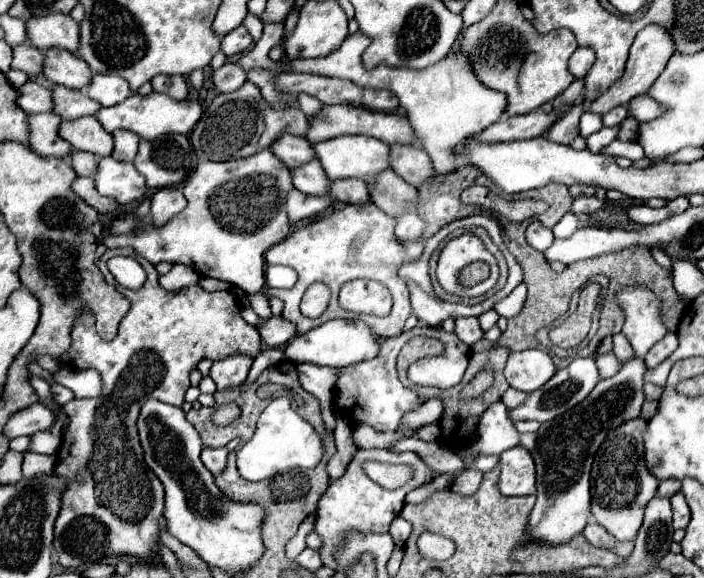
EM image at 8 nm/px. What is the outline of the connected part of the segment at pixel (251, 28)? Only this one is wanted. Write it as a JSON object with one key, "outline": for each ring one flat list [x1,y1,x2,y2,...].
{"outline":[[248,14,248,16,244,18,244,26,246,26,248,32,252,34,254,42,258,42,260,36,262,36,262,26,264,26,264,24,260,24,260,22,262,22,262,20,256,18,256,16,252,16,252,14]]}

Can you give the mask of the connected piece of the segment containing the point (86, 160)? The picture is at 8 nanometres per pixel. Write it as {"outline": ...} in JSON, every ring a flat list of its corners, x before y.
{"outline":[[74,150,72,152,72,166,74,166,78,176,94,176,96,166,98,166,98,158,94,154,90,154,90,152]]}

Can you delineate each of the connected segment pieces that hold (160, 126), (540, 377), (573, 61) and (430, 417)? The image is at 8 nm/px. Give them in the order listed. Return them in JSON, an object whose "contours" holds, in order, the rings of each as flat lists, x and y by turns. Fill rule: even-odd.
{"contours":[[[152,92,148,96,132,94,128,100,124,100,124,104,118,104,112,108,102,108,100,116,96,116,96,118,104,126,104,130,110,134,116,130,130,130,130,132,136,132,144,140,154,140,162,134,188,134,188,132,192,132,192,128,200,120,200,116,202,116,202,104,198,100,178,102,166,94]],[[544,350,510,352,506,364,506,380,512,388,522,392,534,392,546,384,556,372,552,358]],[[578,48,570,58,568,70,574,78,584,78,588,74,588,70,592,68,594,60,596,60,596,54,592,48]],[[430,398,424,406,420,406,416,412,410,412,404,418,404,424,400,430,410,430,422,424,436,424,439,422,442,412,444,412,444,402,440,398]]]}

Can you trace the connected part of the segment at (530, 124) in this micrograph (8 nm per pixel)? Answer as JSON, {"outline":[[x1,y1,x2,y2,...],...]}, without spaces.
{"outline":[[540,110,530,112,530,114,522,114,522,116,510,116,510,118,502,118,498,122,494,122,486,130,482,130,480,134,472,136,472,140,486,142,486,144,528,140,528,138,542,136,556,120,558,120,558,116,554,112,544,114]]}

